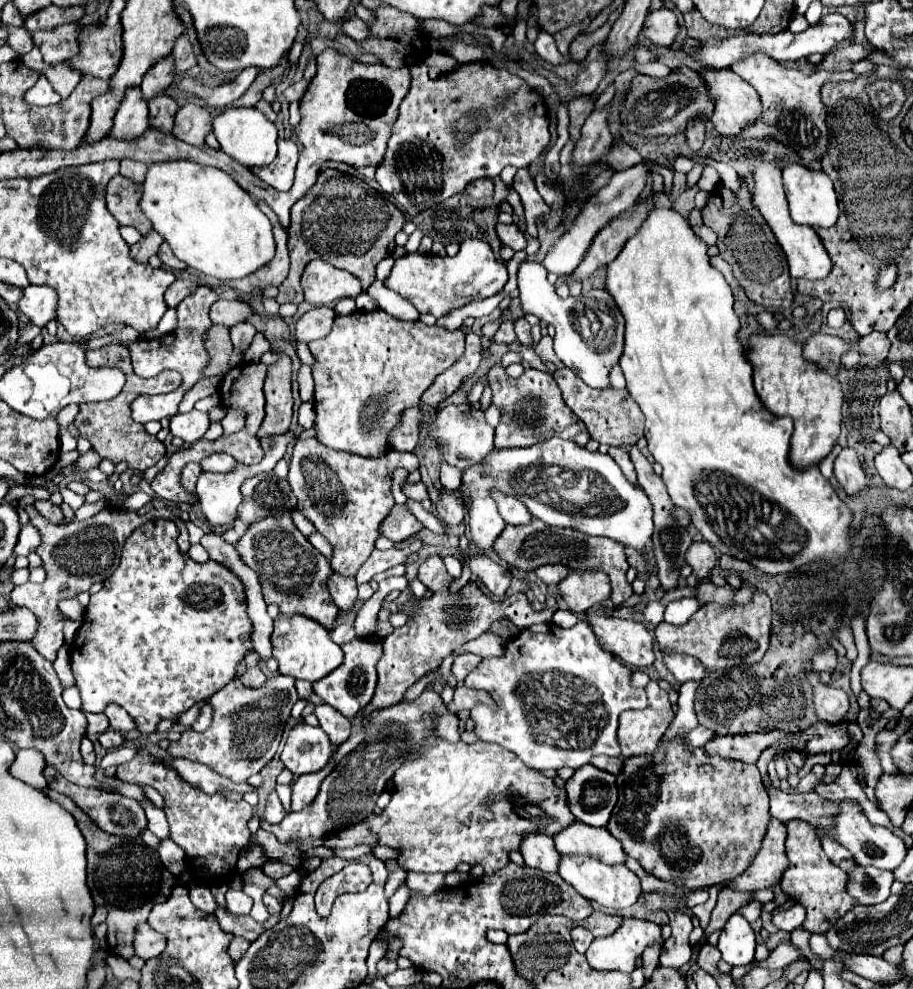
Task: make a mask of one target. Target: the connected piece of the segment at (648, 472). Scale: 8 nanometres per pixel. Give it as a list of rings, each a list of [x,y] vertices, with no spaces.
[[[637,445],[631,447],[629,455],[631,455],[631,461],[633,461],[633,465],[635,465],[639,485],[641,485],[641,489],[647,493],[647,497],[649,497],[649,501],[651,501],[651,505],[653,505],[653,513],[655,513],[655,515],[653,515],[655,531],[653,531],[653,537],[651,537],[651,539],[653,539],[653,551],[655,551],[655,561],[657,561],[657,577],[659,577],[661,587],[663,587],[665,591],[673,591],[673,589],[677,589],[677,581],[679,581],[679,577],[681,577],[681,567],[687,565],[687,563],[685,563],[685,553],[687,553],[689,545],[693,543],[693,537],[691,537],[689,529],[683,529],[683,527],[675,521],[675,517],[673,517],[675,503],[671,501],[671,497],[669,497],[669,493],[667,493],[667,489],[665,489],[661,477],[653,471],[651,463],[641,455],[641,451],[637,449]]]

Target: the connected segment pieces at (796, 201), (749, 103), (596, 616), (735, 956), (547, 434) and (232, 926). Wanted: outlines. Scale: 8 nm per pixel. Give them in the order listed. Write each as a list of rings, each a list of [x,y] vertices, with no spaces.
[[[791,163],[783,169],[783,185],[785,185],[787,201],[789,201],[791,219],[795,223],[809,225],[809,227],[831,227],[831,225],[835,225],[837,215],[839,215],[839,205],[837,205],[833,181],[827,177],[827,173],[807,169],[799,163]]]
[[[699,69],[699,75],[703,77],[705,85],[707,85],[707,93],[715,105],[715,111],[711,115],[711,123],[715,127],[717,133],[721,135],[735,135],[739,133],[749,121],[755,121],[755,117],[759,117],[759,95],[755,93],[755,89],[751,85],[747,85],[735,71],[731,69]]]
[[[599,611],[587,613],[587,623],[591,623],[593,633],[605,651],[639,669],[653,663],[653,637],[643,623],[611,617]]]
[[[735,913],[723,927],[719,935],[719,951],[723,955],[723,961],[729,965],[747,965],[753,961],[755,953],[755,933],[749,927],[749,923]]]
[[[495,363],[489,373],[489,385],[493,391],[493,405],[503,413],[495,429],[495,447],[531,447],[551,437],[563,437],[577,445],[587,445],[591,439],[587,427],[571,409],[567,409],[553,375],[539,369],[525,369],[519,379],[511,379],[501,363]]]
[[[217,905],[215,909],[215,917],[219,921],[219,925],[225,929],[225,931],[231,931],[233,935],[241,935],[249,941],[257,939],[265,929],[271,927],[271,923],[257,923],[251,915],[233,915],[229,913],[225,907]]]

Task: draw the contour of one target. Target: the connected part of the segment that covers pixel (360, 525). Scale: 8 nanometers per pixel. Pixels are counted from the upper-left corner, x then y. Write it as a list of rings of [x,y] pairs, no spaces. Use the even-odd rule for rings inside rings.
[[[301,439],[295,443],[287,479],[297,497],[297,509],[333,545],[329,563],[335,573],[355,577],[359,567],[375,549],[375,541],[381,535],[379,523],[383,523],[383,517],[387,517],[395,505],[391,495],[391,473],[399,467],[417,471],[419,461],[415,453],[391,451],[385,457],[367,459],[329,449],[315,439]]]

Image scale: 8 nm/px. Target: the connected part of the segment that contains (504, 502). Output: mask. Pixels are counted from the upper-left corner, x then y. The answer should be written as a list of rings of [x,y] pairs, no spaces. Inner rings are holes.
[[[495,493],[495,501],[499,505],[499,513],[505,519],[505,523],[527,525],[527,521],[531,521],[531,515],[521,501],[517,501],[513,497],[507,497],[503,493]]]

